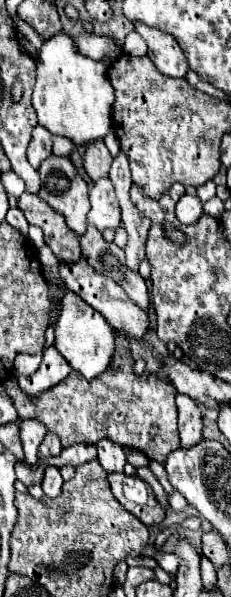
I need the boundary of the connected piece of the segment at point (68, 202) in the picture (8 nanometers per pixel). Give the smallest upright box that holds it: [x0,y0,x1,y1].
[38,154,90,236]

